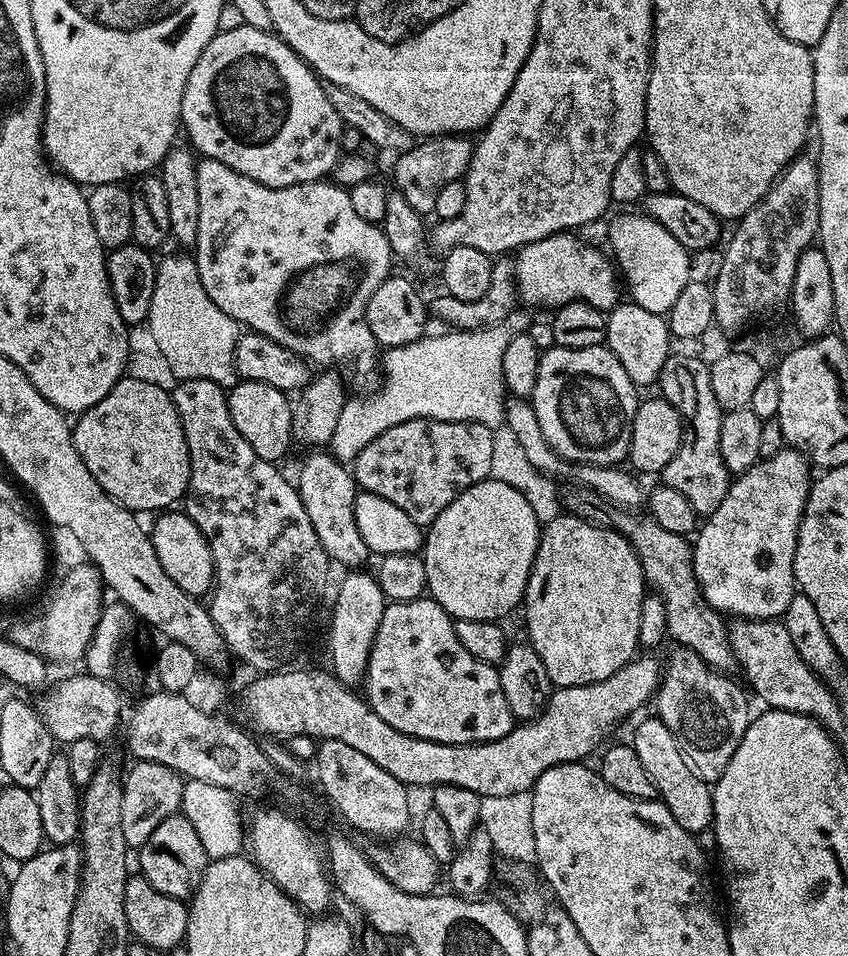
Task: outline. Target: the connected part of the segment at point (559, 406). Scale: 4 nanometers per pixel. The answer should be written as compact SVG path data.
M590 346L582 350L574 350L573 348L549 348L541 355L540 365L538 366L538 382L534 386L530 397L530 403L534 414L538 414L538 426L542 430L542 434L546 438L546 442L555 452L557 452L563 460L571 460L574 464L597 464L598 466L616 466L621 462L627 461L628 447L630 446L630 430L634 422L634 414L638 403L638 385L632 381L630 374L626 374L626 370L622 370L622 362L618 362L618 358L614 358L614 354L607 346Z

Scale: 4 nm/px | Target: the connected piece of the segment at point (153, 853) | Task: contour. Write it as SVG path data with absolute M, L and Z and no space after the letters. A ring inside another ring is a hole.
M175 814L160 823L149 836L149 840L138 849L140 855L139 875L144 876L154 886L154 890L162 890L162 894L173 896L176 900L191 897L196 891L198 882L202 882L202 874L208 865L206 850L202 850L202 842L194 826L183 814Z

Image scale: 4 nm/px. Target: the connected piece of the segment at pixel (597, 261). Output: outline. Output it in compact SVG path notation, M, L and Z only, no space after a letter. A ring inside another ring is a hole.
M571 231L559 232L538 242L525 244L515 253L516 295L521 305L532 310L555 310L563 304L585 300L590 306L601 310L616 307L622 296L622 288L613 261L607 255L604 257L596 248L584 248L583 242L576 236L579 235Z

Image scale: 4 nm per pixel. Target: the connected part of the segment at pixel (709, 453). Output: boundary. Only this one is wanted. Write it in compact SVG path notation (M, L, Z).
M669 355L658 381L659 395L680 411L684 421L684 441L678 454L670 458L662 473L662 482L674 486L694 506L697 517L707 518L726 498L730 473L722 462L722 450L718 450L718 434L722 434L724 412L714 398L714 386L710 386L709 365L696 356Z

